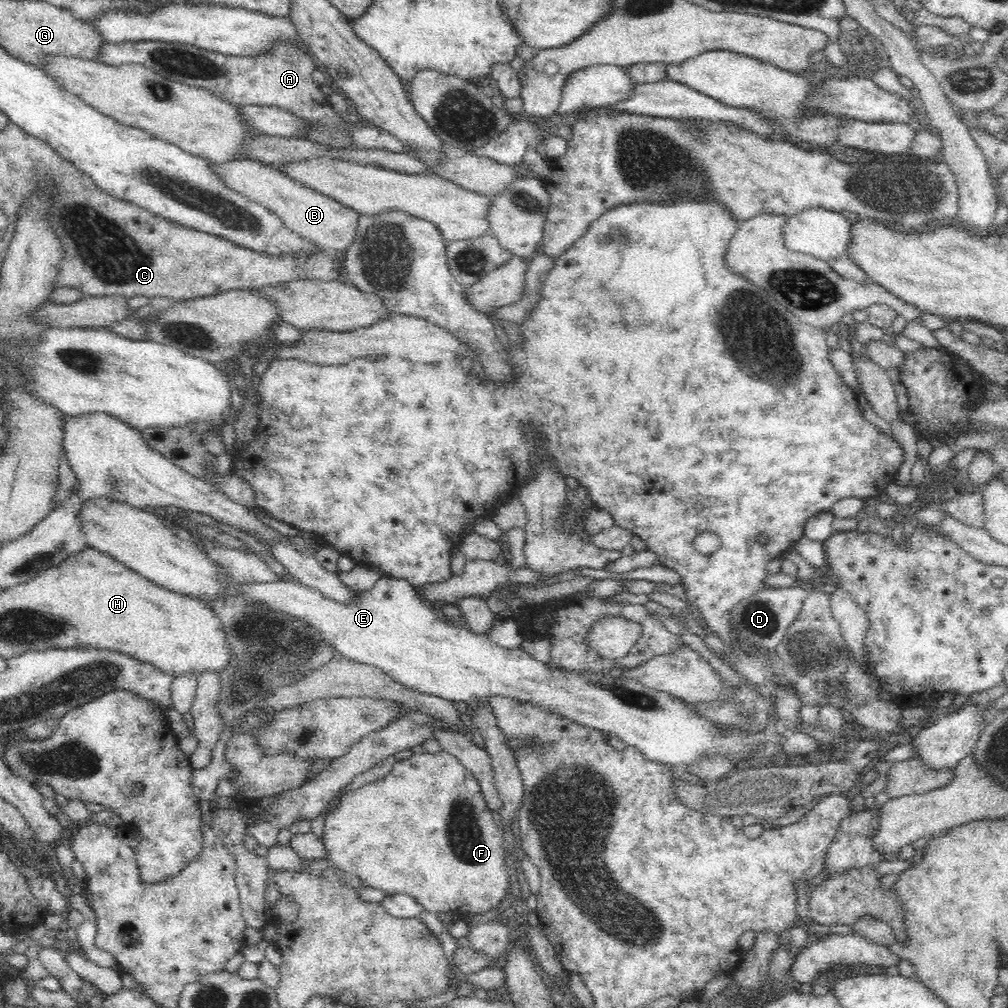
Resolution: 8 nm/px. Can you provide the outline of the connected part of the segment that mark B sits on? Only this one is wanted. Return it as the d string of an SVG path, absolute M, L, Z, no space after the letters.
M240 158L223 163L212 163L211 169L219 174L219 179L230 190L265 206L282 219L286 228L313 242L321 250L341 254L352 244L360 213L298 183L273 165L259 160Z

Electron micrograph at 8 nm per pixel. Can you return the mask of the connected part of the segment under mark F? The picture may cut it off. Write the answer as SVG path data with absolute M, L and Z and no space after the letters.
M441 750L438 754L412 753L404 760L396 760L393 770L382 780L373 781L366 785L347 792L340 798L339 805L334 811L325 816L323 824L322 842L326 847L326 858L333 868L343 875L351 878L357 884L364 884L372 888L383 890L387 895L409 894L422 903L424 910L437 915L456 912L458 914L478 914L486 912L499 905L509 889L509 874L504 864L505 846L503 837L496 827L494 816L487 808L485 796L482 794L481 786L462 762L453 754Z

